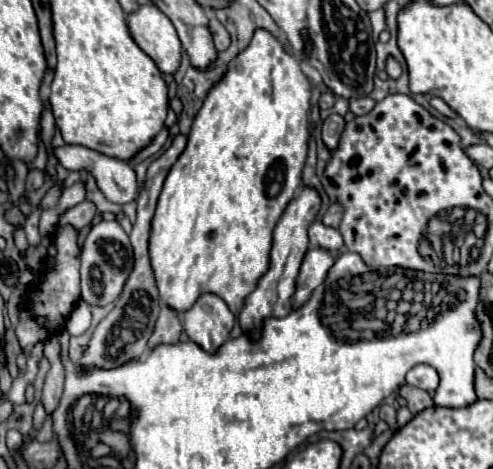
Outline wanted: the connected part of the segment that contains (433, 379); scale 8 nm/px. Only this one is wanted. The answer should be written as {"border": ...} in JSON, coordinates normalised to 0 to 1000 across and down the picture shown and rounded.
{"border":[[[842,778],[826,795],[822,812],[830,821],[838,821],[838,825],[850,825],[850,829],[862,829],[862,834],[878,838],[886,829],[886,821],[890,821],[890,800],[874,778]]]}

